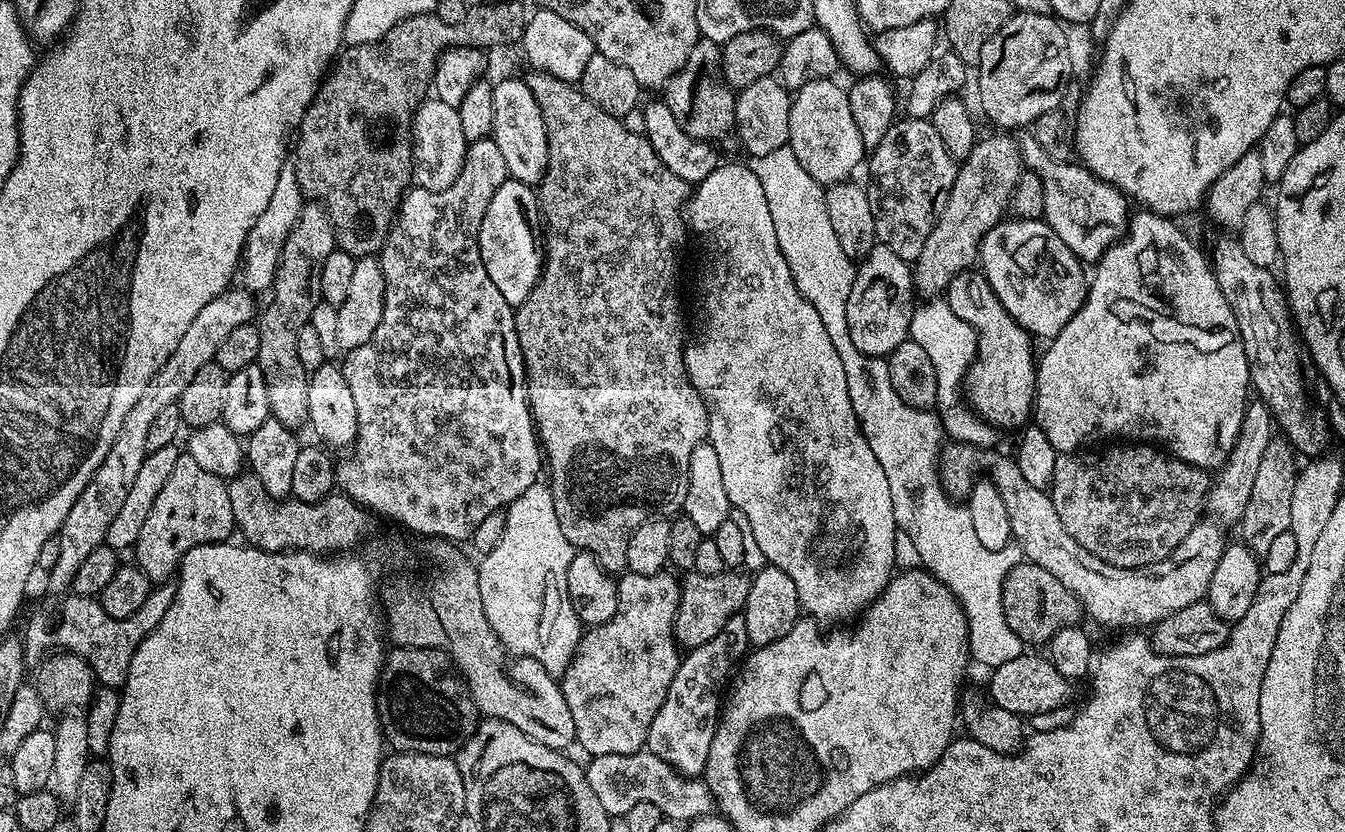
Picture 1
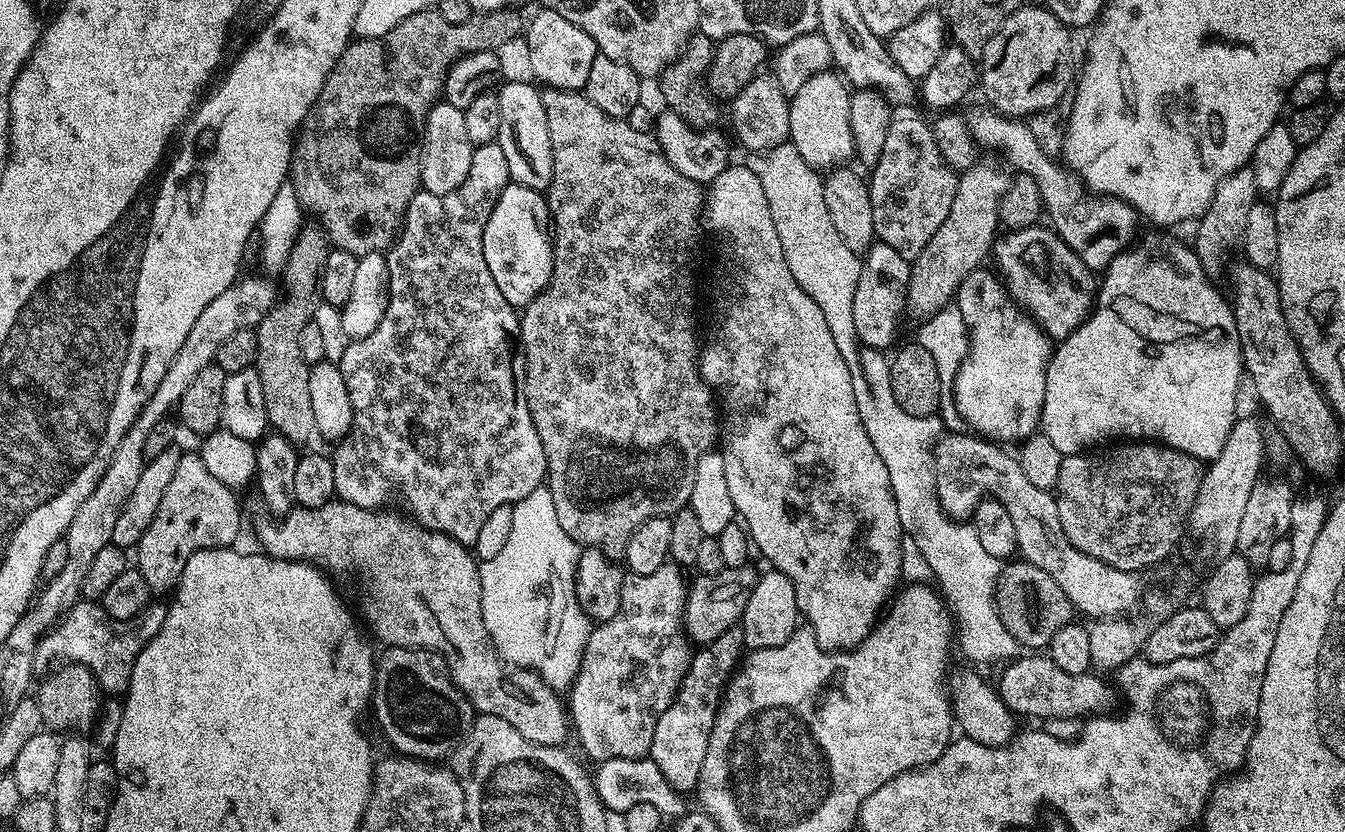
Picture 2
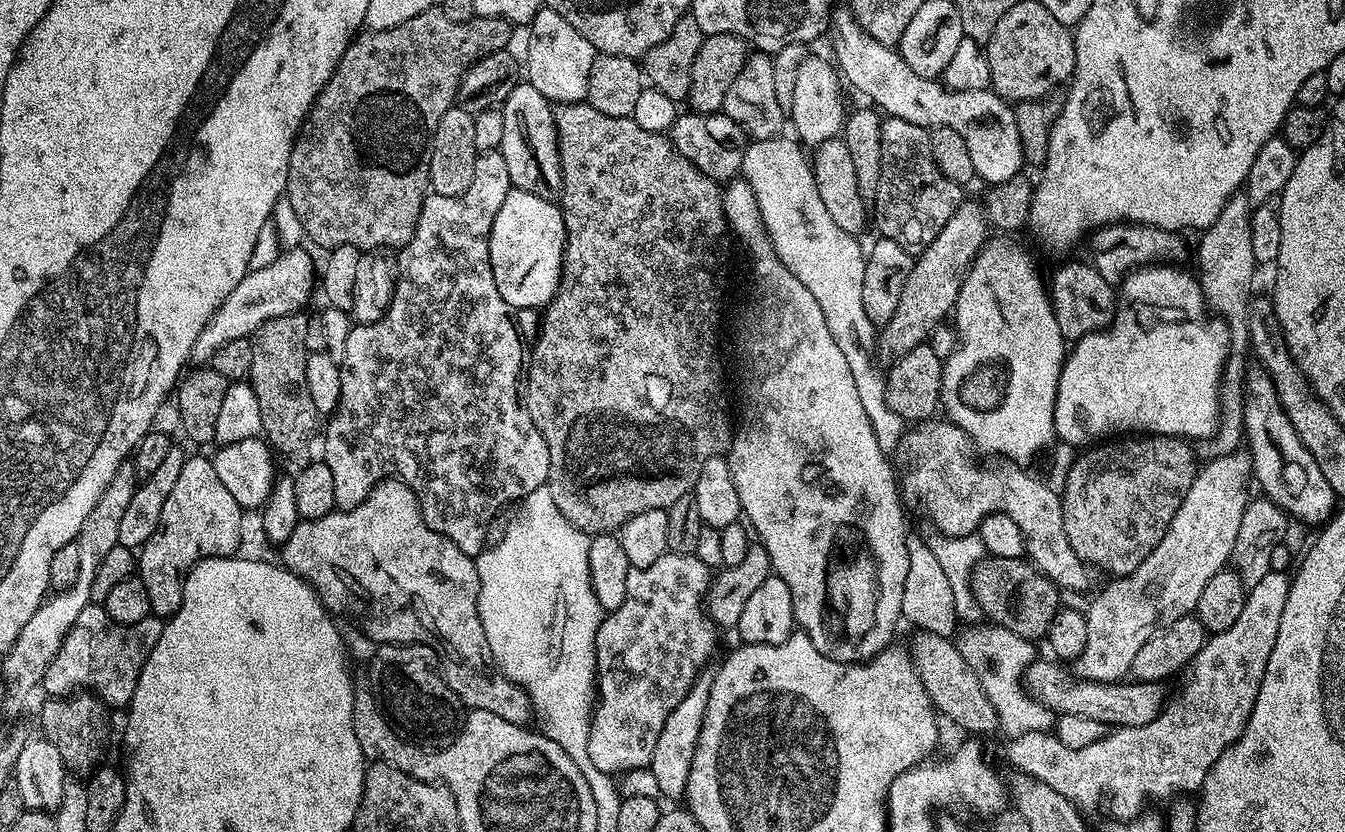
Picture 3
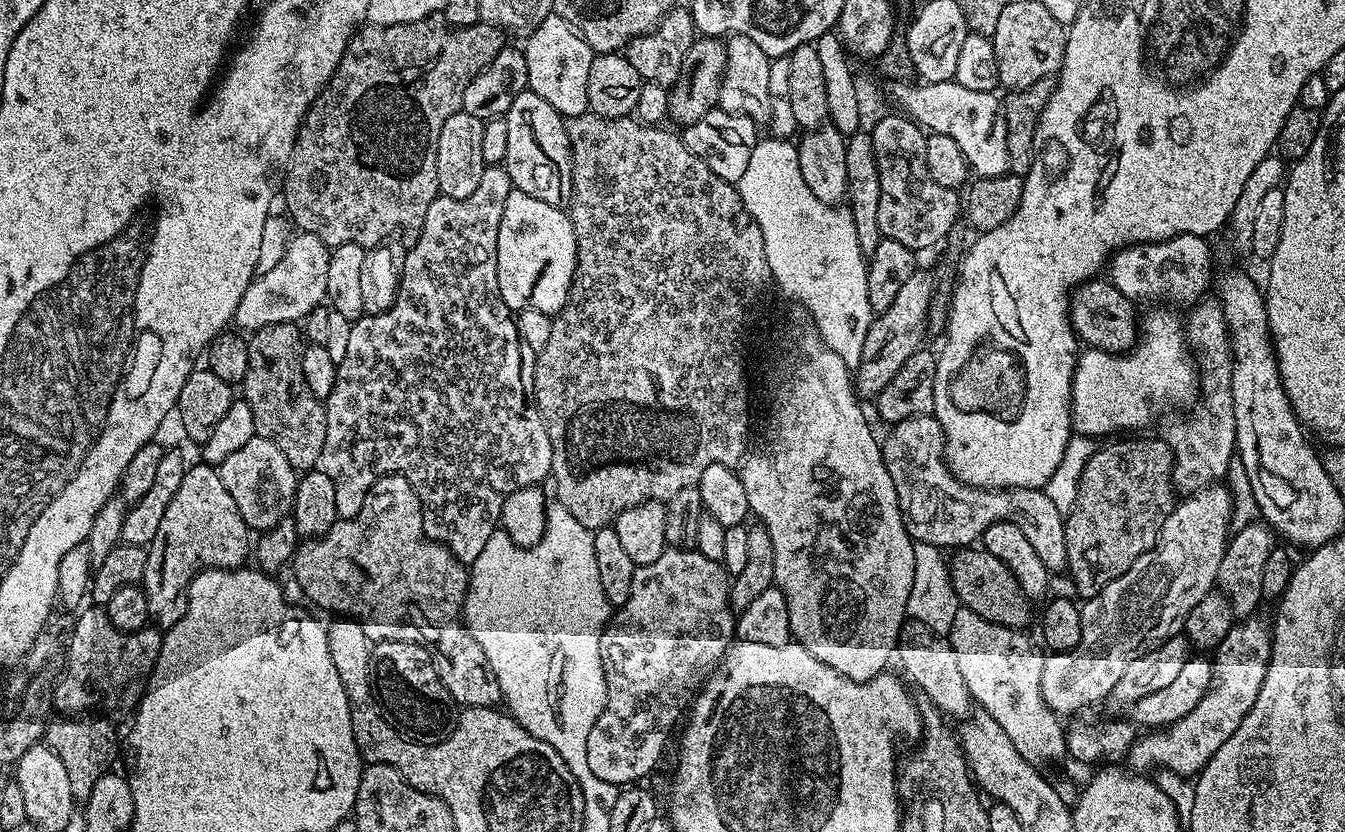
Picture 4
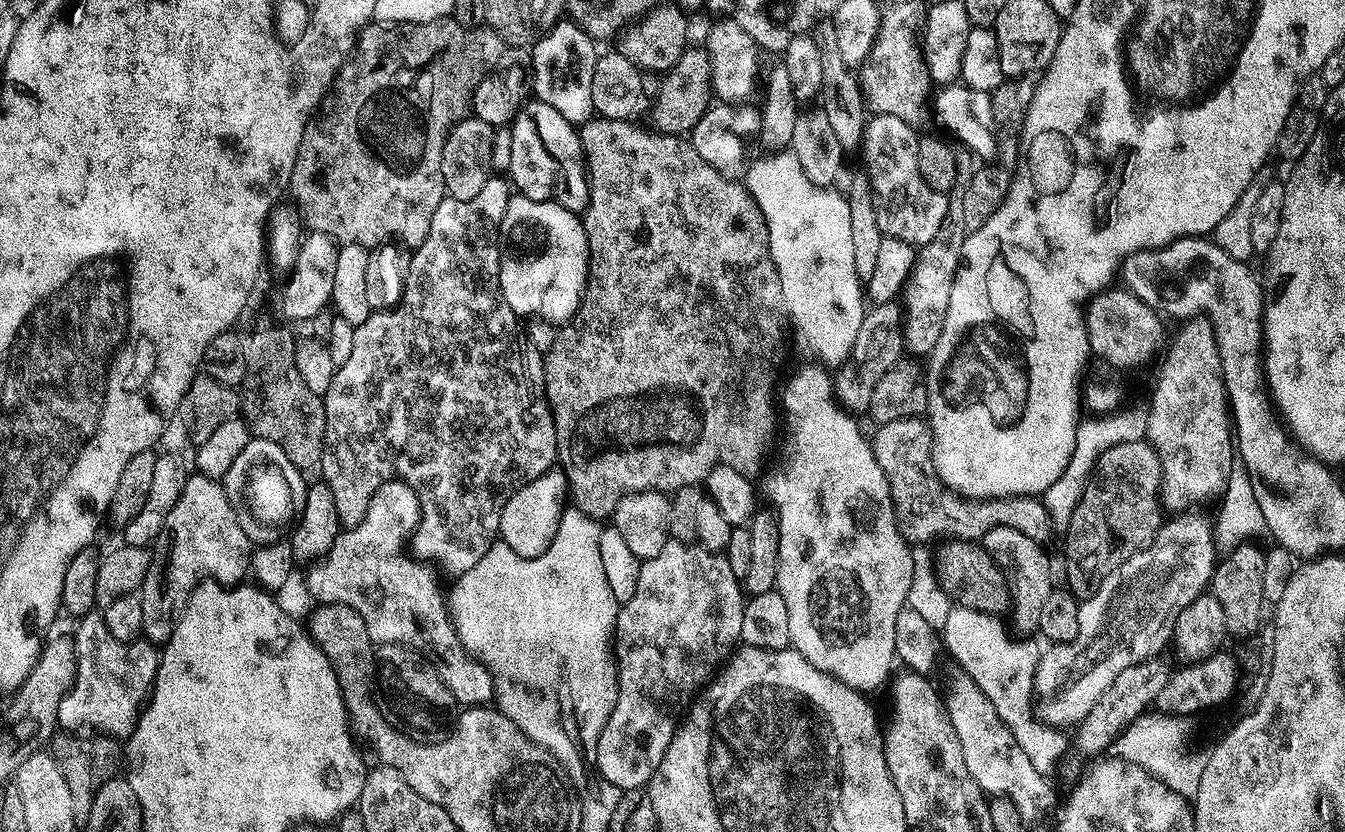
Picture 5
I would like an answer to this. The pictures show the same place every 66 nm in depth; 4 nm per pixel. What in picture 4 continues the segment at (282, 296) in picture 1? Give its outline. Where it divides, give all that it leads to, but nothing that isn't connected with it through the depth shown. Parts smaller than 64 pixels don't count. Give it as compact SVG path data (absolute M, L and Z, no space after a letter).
M295 323L271 324L251 333L248 340L248 369L244 375L242 398L250 406L250 414L254 416L256 435L263 440L274 442L278 450L295 468L297 473L313 471L319 465L322 446L326 442L326 414L324 404L310 390L302 370L302 332Z

